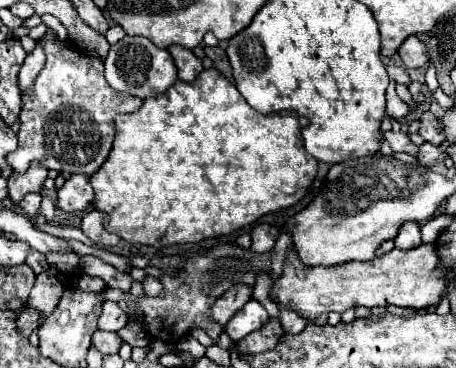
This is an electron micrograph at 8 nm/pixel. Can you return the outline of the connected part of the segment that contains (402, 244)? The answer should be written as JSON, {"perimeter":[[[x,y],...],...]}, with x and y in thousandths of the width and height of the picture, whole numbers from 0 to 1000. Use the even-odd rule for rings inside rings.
{"perimeter":[[[888,603],[888,614],[879,614],[879,625],[866,647],[866,674],[901,679],[901,674],[914,674],[919,663],[923,663],[919,609],[914,603]]]}

